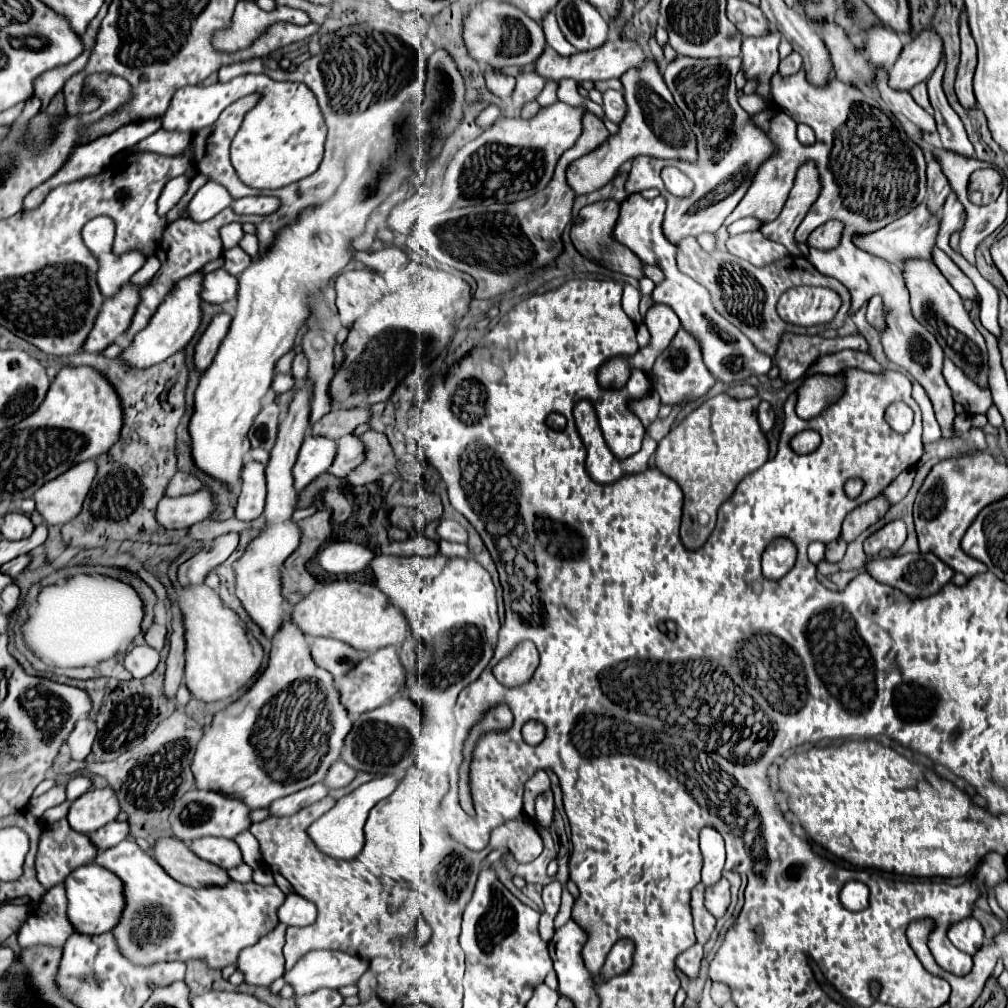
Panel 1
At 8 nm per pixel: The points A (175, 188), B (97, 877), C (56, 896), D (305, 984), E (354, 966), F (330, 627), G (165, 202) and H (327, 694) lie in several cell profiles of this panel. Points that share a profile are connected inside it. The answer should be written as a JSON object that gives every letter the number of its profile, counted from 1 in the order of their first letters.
{"A":1,"B":2,"C":3,"D":4,"E":4,"F":5,"G":1,"H":6}

